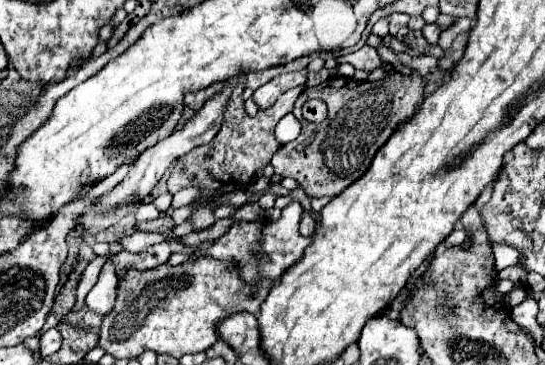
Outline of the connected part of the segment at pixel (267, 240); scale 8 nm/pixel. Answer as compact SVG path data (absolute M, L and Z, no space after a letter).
M293 201L291 205L287 205L279 217L279 221L267 221L267 219L261 219L261 221L235 221L229 231L215 239L213 245L209 249L199 249L199 247L187 247L181 237L173 237L173 221L171 221L171 215L165 215L165 217L159 217L159 219L153 219L153 221L143 221L143 223L137 223L137 231L155 231L155 233L161 233L165 235L171 251L191 251L191 259L197 259L197 257L213 257L213 259L219 259L219 261L227 261L227 263L235 263L239 273L241 273L241 279L249 285L255 285L259 283L261 279L277 279L283 275L283 271L293 265L293 261L301 259L305 247L311 243L309 237L303 237L299 233L299 221L301 221L301 205L297 201Z

